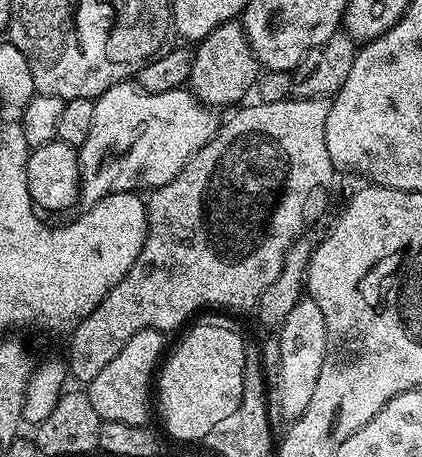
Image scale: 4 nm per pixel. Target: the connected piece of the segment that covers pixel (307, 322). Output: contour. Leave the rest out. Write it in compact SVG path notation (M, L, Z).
M302 297L299 302L291 309L291 313L287 313L287 317L279 324L277 335L277 403L275 399L275 407L281 410L281 415L285 421L298 419L307 409L311 397L315 394L315 385L319 381L319 372L323 370L323 361L327 353L327 325L323 312L319 310L319 305L315 305L315 301L308 297Z

